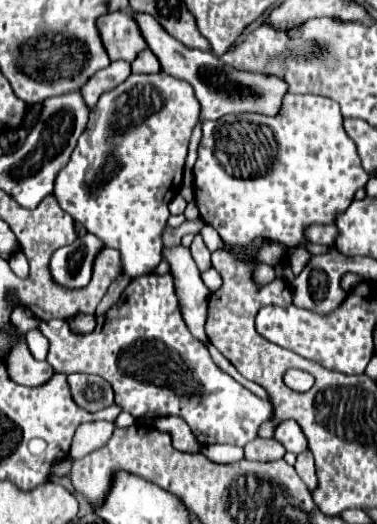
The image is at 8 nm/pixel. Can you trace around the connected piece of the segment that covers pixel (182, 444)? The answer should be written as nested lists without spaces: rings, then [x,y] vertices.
[[[161,416],[161,418],[147,420],[147,424],[151,424],[151,426],[157,428],[157,430],[163,430],[163,432],[171,434],[173,446],[175,446],[177,450],[185,450],[185,452],[199,452],[199,450],[201,450],[199,442],[195,440],[195,436],[191,434],[189,426],[187,426],[181,418]]]

